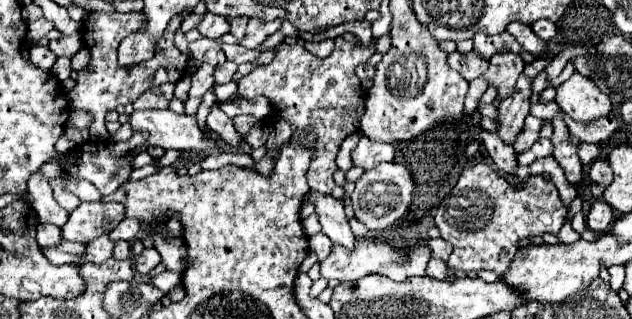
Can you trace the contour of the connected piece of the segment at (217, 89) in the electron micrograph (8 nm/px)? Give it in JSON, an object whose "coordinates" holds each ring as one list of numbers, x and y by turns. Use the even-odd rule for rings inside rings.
{"coordinates":[[228,82,228,84,214,84,214,94,218,102,224,102,228,98,232,98,236,94,236,82]]}

